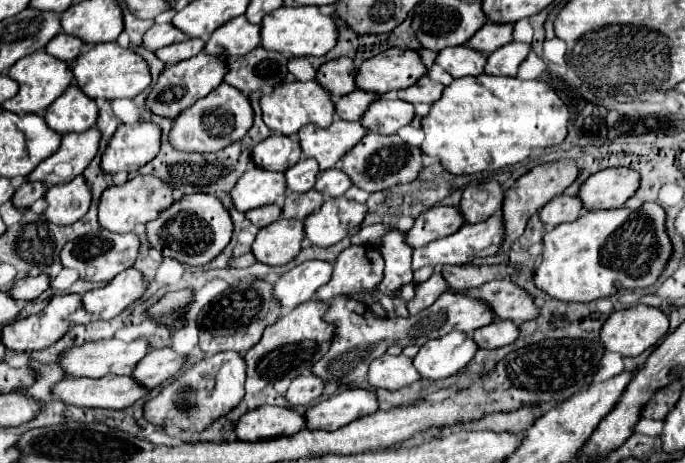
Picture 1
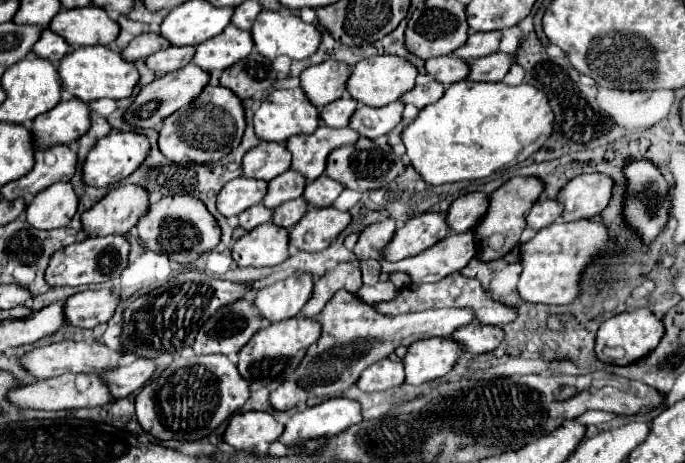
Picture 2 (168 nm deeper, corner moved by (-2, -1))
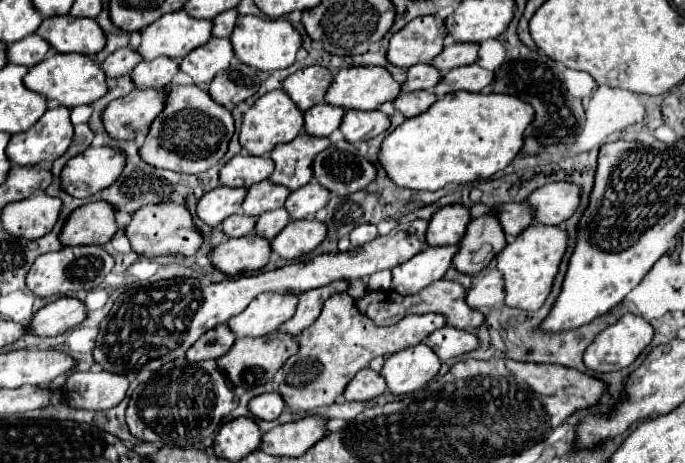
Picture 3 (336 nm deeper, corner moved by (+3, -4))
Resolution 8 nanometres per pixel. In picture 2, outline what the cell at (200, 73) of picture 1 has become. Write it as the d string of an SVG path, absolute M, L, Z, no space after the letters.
M187 64L185 68L177 70L177 72L169 72L163 74L159 78L155 78L149 86L141 88L141 92L137 94L137 98L133 100L133 104L129 106L129 110L125 112L125 122L131 128L159 128L159 120L165 120L167 116L171 116L173 112L177 112L179 108L187 106L191 100L195 100L203 88L209 84L211 74L201 70L197 64Z

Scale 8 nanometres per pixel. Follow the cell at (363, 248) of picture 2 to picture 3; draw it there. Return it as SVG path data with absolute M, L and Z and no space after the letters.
M358 225L352 233L350 233L350 243L352 247L356 247L358 243L368 243L376 237L376 227L374 225Z

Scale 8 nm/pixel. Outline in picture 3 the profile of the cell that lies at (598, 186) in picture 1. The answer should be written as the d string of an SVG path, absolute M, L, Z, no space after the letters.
M566 181L546 183L534 189L526 197L526 203L536 221L544 225L562 225L578 209L580 187Z

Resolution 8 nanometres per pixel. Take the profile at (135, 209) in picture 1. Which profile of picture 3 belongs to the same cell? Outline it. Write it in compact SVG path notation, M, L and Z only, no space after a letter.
M94 201L74 209L58 237L64 247L104 245L116 231L118 225L114 221L112 207L108 207L104 201Z

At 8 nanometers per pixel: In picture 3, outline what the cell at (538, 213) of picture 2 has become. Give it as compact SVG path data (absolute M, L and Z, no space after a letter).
M502 203L492 207L490 211L496 211L496 217L504 233L512 237L516 237L520 231L524 231L532 223L532 211L526 209L526 203Z

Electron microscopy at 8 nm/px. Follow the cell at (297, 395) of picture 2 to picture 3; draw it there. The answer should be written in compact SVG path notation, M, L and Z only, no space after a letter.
M274 391L272 393L262 393L262 395L256 395L254 399L250 399L248 409L254 417L272 421L284 411L284 401Z

